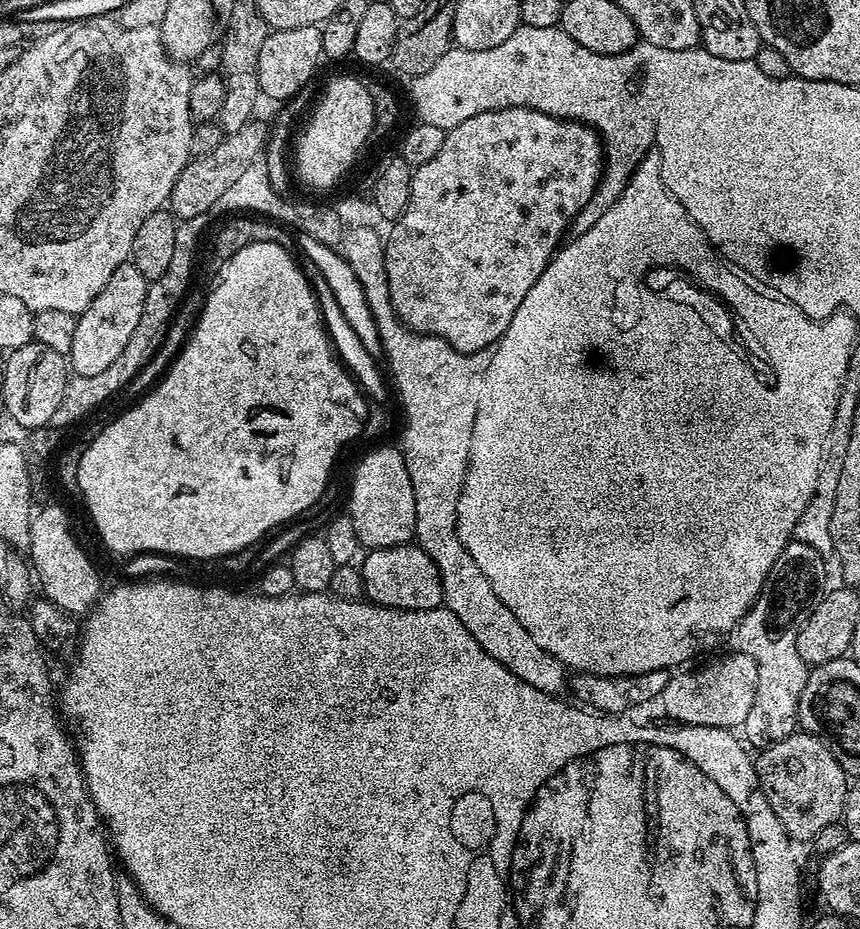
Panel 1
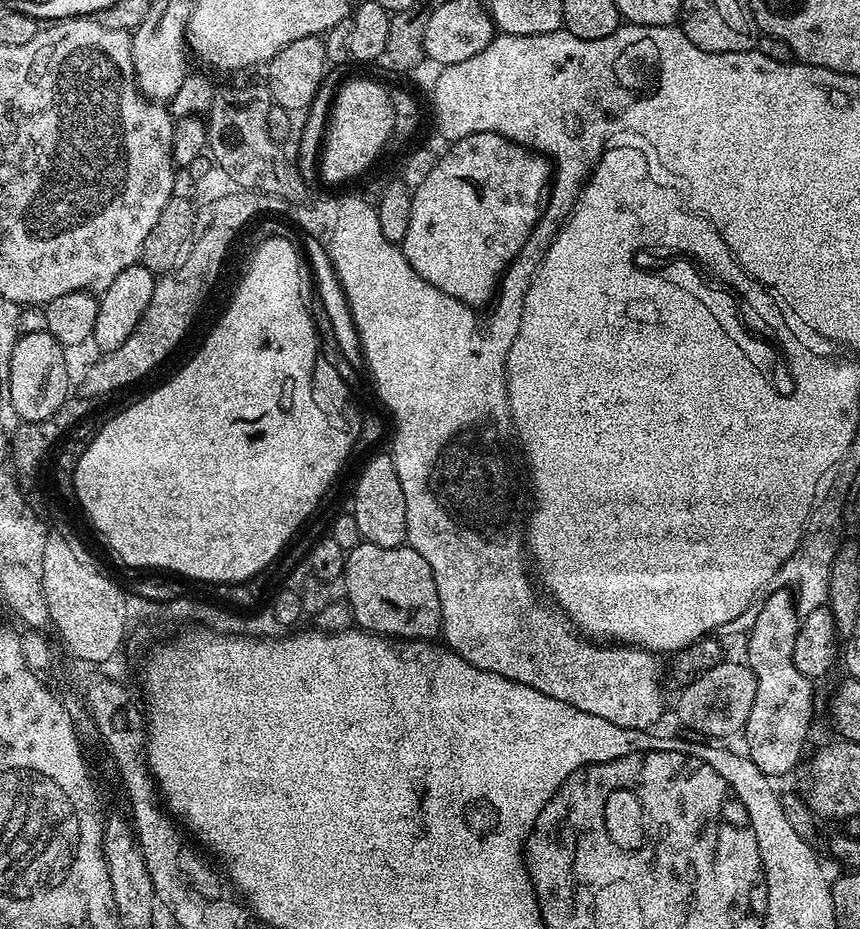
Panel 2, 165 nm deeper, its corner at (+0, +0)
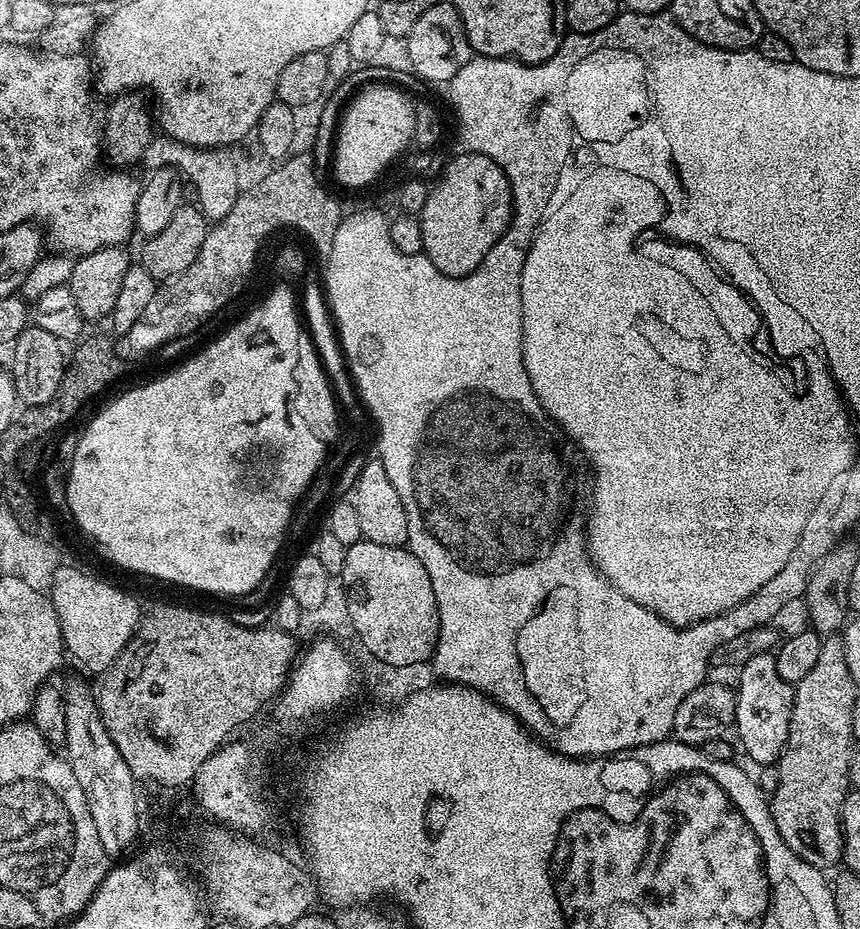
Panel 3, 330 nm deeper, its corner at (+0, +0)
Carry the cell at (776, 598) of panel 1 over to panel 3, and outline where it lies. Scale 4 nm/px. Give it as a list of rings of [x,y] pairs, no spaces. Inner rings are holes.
[[[772,652],[750,658],[738,669],[740,681],[734,684],[736,696],[736,718],[734,733],[740,739],[744,752],[756,766],[776,764],[784,752],[790,730],[793,685],[787,684],[778,674],[776,657]]]

